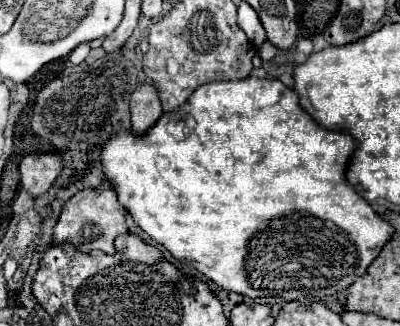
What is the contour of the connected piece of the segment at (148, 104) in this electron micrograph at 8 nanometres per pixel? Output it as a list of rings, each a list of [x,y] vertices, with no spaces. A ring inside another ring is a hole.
[[[143,84],[131,96],[131,124],[137,136],[143,136],[163,114],[159,96],[151,84]]]

